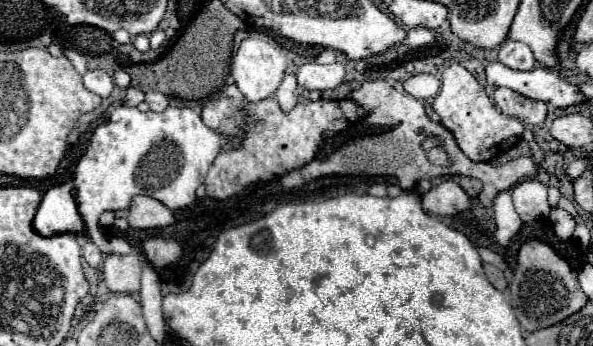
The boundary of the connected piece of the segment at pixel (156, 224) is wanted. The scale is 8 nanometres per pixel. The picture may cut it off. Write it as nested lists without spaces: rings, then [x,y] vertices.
[[[134,196],[130,210],[128,210],[128,224],[130,228],[164,228],[174,222],[172,210],[168,210],[162,202],[150,196]]]

